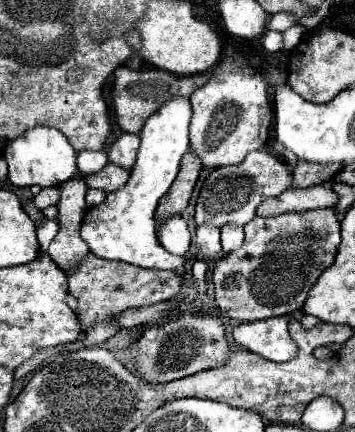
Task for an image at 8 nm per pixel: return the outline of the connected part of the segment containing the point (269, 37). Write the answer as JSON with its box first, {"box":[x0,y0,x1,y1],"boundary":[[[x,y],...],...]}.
{"box":[261,31,281,52],"boundary":[[[263,31],[261,35],[261,45],[265,41],[265,49],[269,52],[277,52],[281,49],[281,33],[277,31]]]}

